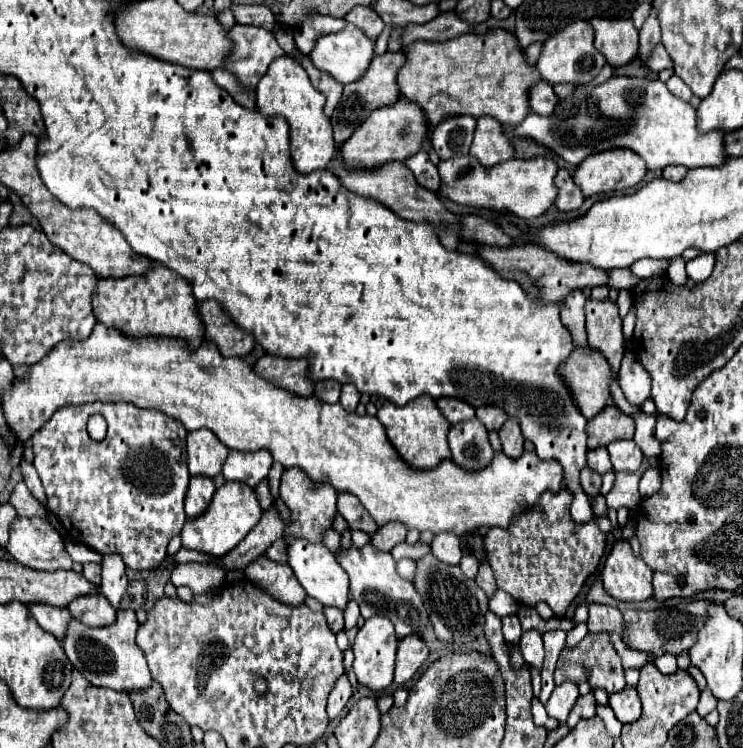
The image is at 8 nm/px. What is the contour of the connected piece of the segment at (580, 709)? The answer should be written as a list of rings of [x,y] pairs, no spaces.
[[[585,694],[585,696],[579,696],[575,706],[571,708],[569,712],[569,718],[567,718],[567,726],[569,728],[575,728],[575,724],[583,718],[593,718],[595,716],[595,698],[593,694]]]

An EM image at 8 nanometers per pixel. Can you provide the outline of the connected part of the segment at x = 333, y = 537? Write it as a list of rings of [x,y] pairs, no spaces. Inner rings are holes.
[[[331,528],[330,530],[323,532],[323,544],[325,544],[331,552],[335,552],[335,550],[339,548],[339,544],[341,544],[341,536]]]

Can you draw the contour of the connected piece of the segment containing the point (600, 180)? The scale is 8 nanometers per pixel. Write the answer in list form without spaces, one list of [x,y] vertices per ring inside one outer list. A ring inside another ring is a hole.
[[[607,150],[587,156],[575,170],[573,182],[585,198],[633,188],[645,176],[643,158],[631,150]]]

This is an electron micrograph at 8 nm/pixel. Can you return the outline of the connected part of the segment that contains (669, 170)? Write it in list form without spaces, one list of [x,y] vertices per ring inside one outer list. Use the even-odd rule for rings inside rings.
[[[665,166],[663,168],[663,178],[665,180],[671,180],[671,182],[681,182],[687,174],[687,168],[685,166]]]

